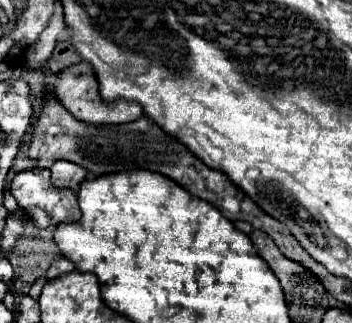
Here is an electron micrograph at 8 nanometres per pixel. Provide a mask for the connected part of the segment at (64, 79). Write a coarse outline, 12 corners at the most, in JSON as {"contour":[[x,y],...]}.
{"contour":[[88,62],[56,74],[60,104],[88,124],[134,122],[138,102],[104,102]]}

